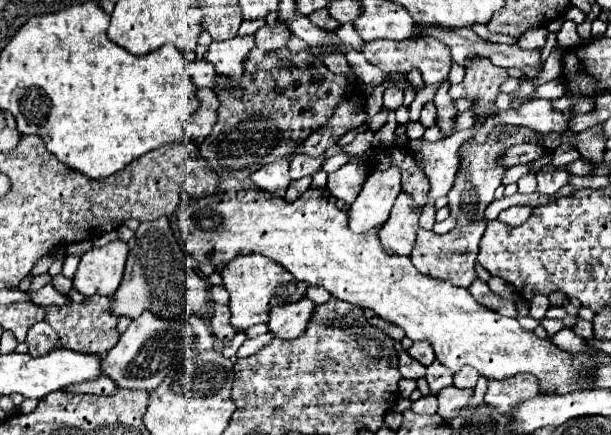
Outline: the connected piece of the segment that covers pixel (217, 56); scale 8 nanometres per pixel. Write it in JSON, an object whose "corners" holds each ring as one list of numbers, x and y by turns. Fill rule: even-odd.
{"corners":[[254,35,234,37,228,41,212,41,204,59,214,65,218,75,226,79,224,89,232,91,240,87,240,77,244,71,242,63,248,57,252,47,254,47]]}

